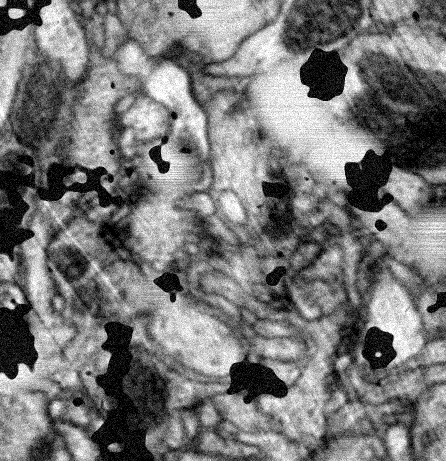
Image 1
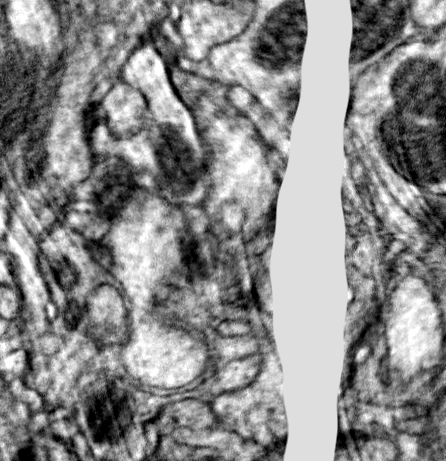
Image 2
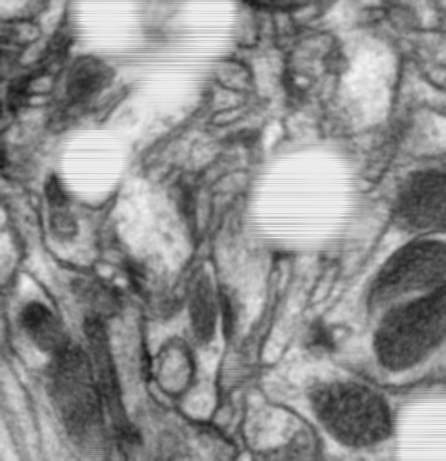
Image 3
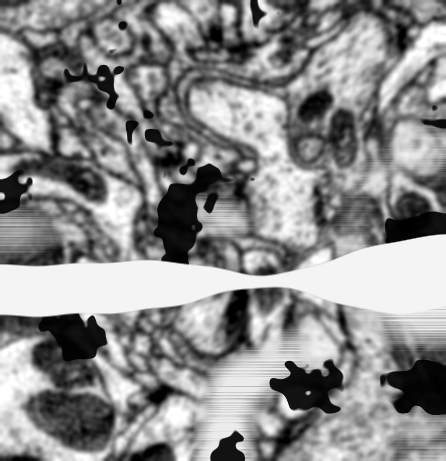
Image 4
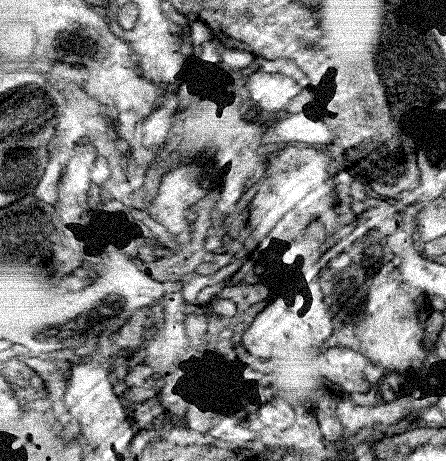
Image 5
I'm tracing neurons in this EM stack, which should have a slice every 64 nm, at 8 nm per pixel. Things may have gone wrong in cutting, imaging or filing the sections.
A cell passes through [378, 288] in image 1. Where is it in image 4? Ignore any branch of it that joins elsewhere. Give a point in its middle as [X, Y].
[6, 80]

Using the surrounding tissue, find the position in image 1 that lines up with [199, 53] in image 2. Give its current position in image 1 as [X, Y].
[228, 52]

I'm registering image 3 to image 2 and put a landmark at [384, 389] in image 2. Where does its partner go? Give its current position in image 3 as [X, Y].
[335, 43]

